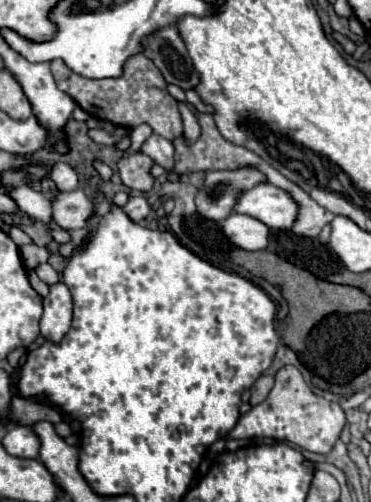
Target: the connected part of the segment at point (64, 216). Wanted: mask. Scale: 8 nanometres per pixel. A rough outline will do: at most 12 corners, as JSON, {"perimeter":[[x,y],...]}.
{"perimeter":[[82,191],[58,193],[54,221],[68,231],[88,227],[94,201]]}

